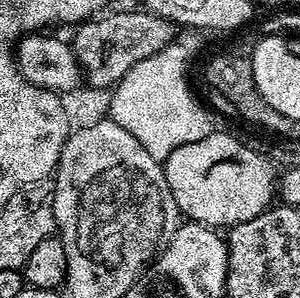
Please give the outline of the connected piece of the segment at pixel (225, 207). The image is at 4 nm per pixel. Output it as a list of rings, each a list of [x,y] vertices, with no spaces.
[[[213,130],[201,142],[189,142],[189,146],[179,146],[162,161],[165,182],[169,182],[169,190],[173,194],[173,202],[177,202],[180,213],[188,221],[206,224],[216,230],[230,229],[232,224],[249,222],[249,218],[257,218],[257,214],[272,207],[271,195],[277,192],[277,172],[259,152],[254,152],[247,144],[242,144],[235,136],[227,132]]]

